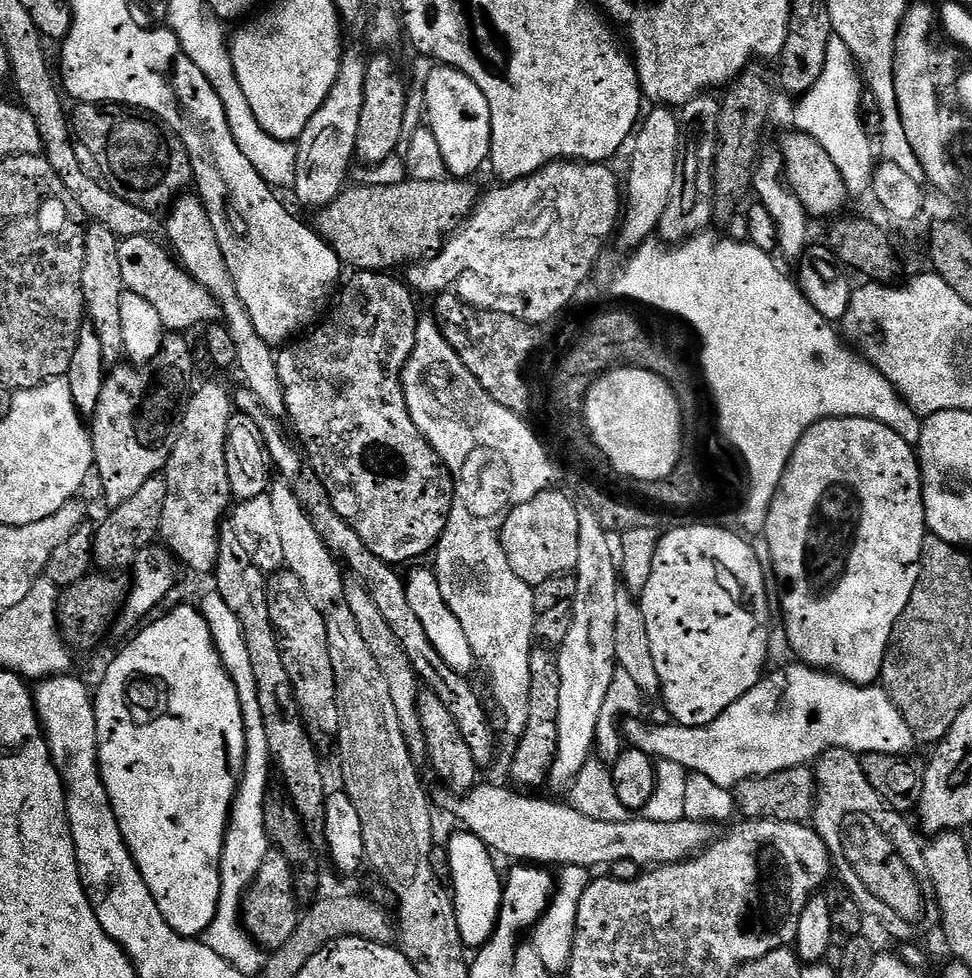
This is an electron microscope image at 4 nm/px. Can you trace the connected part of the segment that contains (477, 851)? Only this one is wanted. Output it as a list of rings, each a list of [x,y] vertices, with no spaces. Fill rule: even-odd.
[[[459,830],[446,841],[448,851],[449,870],[451,872],[450,891],[452,901],[456,907],[458,918],[458,934],[462,934],[465,949],[481,948],[492,937],[496,929],[496,919],[505,896],[502,875],[496,869],[494,853],[474,833]]]

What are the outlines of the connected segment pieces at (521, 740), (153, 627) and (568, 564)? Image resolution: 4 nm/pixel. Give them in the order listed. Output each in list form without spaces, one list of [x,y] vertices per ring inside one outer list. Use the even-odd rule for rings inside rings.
[[[537,647],[530,658],[530,714],[526,717],[526,730],[522,730],[515,741],[516,753],[512,756],[511,783],[520,790],[540,790],[536,788],[548,784],[548,771],[552,769],[558,746],[558,697],[562,677],[558,675],[555,655],[544,648]]]
[[[191,603],[184,604],[159,618],[161,620],[156,620],[153,624],[145,623],[139,629],[141,632],[109,662],[100,689],[95,689],[100,777],[106,786],[106,794],[110,794],[110,802],[114,806],[114,814],[118,818],[122,838],[126,838],[126,846],[134,862],[142,878],[146,878],[146,886],[150,886],[150,894],[154,894],[154,902],[158,902],[158,910],[162,910],[166,922],[170,922],[170,926],[178,934],[189,938],[200,938],[212,927],[214,914],[218,910],[220,859],[224,849],[224,835],[228,829],[228,816],[232,813],[232,799],[236,796],[236,787],[239,786],[240,776],[244,772],[246,730],[238,690],[222,662],[216,643],[212,640],[210,626],[206,624],[206,618],[200,613],[199,607]]]
[[[556,491],[539,492],[530,502],[513,508],[500,531],[502,550],[506,550],[514,574],[533,586],[551,576],[571,573],[578,562],[578,504]]]

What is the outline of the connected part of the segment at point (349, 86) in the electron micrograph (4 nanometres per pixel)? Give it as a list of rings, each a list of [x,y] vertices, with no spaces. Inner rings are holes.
[[[358,49],[343,53],[338,66],[338,78],[326,94],[326,102],[318,106],[314,118],[306,122],[296,145],[296,169],[291,191],[296,192],[296,200],[311,210],[325,208],[334,198],[340,196],[350,180],[350,173],[356,160],[358,142],[358,121],[362,118],[362,98],[366,86],[366,66],[368,60]]]

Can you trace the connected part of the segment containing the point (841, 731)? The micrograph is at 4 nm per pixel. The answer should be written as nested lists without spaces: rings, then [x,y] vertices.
[[[792,662],[788,672],[765,675],[746,694],[742,694],[738,702],[734,702],[706,726],[687,728],[675,722],[667,723],[643,724],[640,718],[628,718],[623,721],[622,735],[631,747],[657,761],[678,762],[678,766],[688,769],[689,773],[705,775],[718,786],[729,790],[755,776],[769,776],[787,768],[811,765],[831,748],[850,750],[857,754],[877,752],[898,756],[911,753],[914,747],[912,731],[910,726],[906,726],[906,718],[902,718],[883,687],[851,684],[840,676],[799,662]]]

